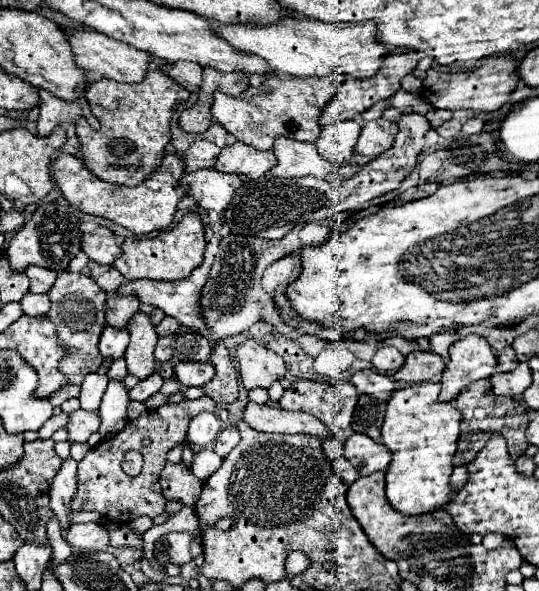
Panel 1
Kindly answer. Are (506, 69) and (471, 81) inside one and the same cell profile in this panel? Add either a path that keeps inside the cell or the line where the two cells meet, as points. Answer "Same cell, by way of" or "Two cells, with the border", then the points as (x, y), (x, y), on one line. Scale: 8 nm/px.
Same cell, by way of (501, 66)

